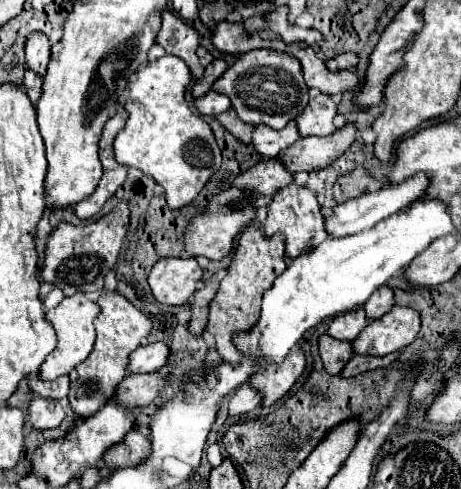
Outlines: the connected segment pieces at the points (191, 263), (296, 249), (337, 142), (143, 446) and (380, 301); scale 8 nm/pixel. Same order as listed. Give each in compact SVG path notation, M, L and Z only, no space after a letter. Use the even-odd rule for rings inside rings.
M161 259L149 273L153 297L161 305L185 305L199 289L203 271L195 259Z
M291 183L287 189L281 189L277 193L275 201L269 205L269 215L267 215L267 221L263 225L263 231L265 231L265 237L273 237L277 231L285 235L285 239L287 239L287 249L285 251L287 251L289 259L295 259L295 257L303 255L313 245L319 245L327 239L323 215L321 215L315 193L309 191L307 187L299 187L295 183Z
M349 123L331 137L303 137L283 153L283 163L291 173L329 167L353 145L355 131L355 125Z
M131 431L127 435L127 441L123 441L123 445L115 445L115 449L111 449L111 453L103 457L103 461L109 473L115 473L123 467L139 467L143 461L149 459L149 455L151 441L143 437L139 431Z
M383 285L379 287L367 301L367 305L363 305L365 313L367 313L367 319L373 321L373 319L379 319L383 317L391 307L395 305L395 295L393 295L393 289Z

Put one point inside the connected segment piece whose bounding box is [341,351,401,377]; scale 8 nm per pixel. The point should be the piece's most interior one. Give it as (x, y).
(359, 364)

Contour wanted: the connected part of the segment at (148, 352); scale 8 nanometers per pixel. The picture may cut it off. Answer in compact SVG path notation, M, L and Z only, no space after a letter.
M151 343L139 347L135 353L131 353L131 367L133 373L153 373L167 365L171 357L171 347L165 343Z

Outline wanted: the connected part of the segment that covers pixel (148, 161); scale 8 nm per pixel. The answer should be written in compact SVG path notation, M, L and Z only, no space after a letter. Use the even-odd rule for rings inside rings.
M165 55L147 63L129 81L131 93L125 101L129 119L115 137L117 161L149 173L165 189L171 209L191 203L207 179L221 167L221 149L211 127L193 113L185 101L189 83L189 67L175 55Z

